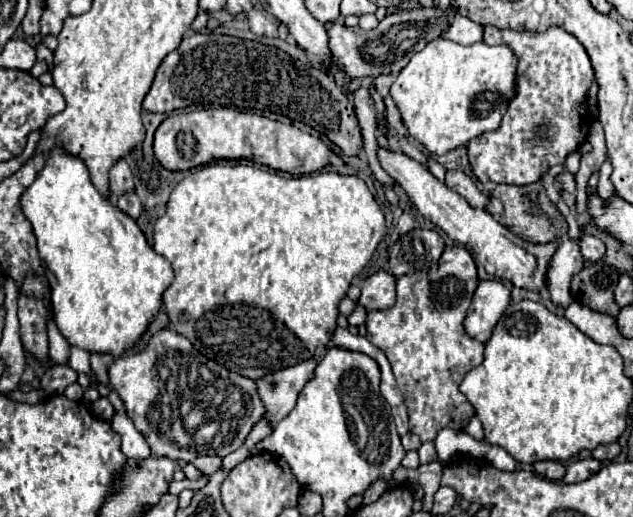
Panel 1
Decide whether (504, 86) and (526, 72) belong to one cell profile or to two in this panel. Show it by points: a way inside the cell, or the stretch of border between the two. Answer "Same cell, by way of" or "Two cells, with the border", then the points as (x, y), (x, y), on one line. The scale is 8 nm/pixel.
Two cells, with the border (499, 126), (502, 122), (503, 114), (506, 114), (511, 98), (514, 98), (515, 95), (517, 58), (515, 58), (513, 51), (508, 46), (496, 45)

